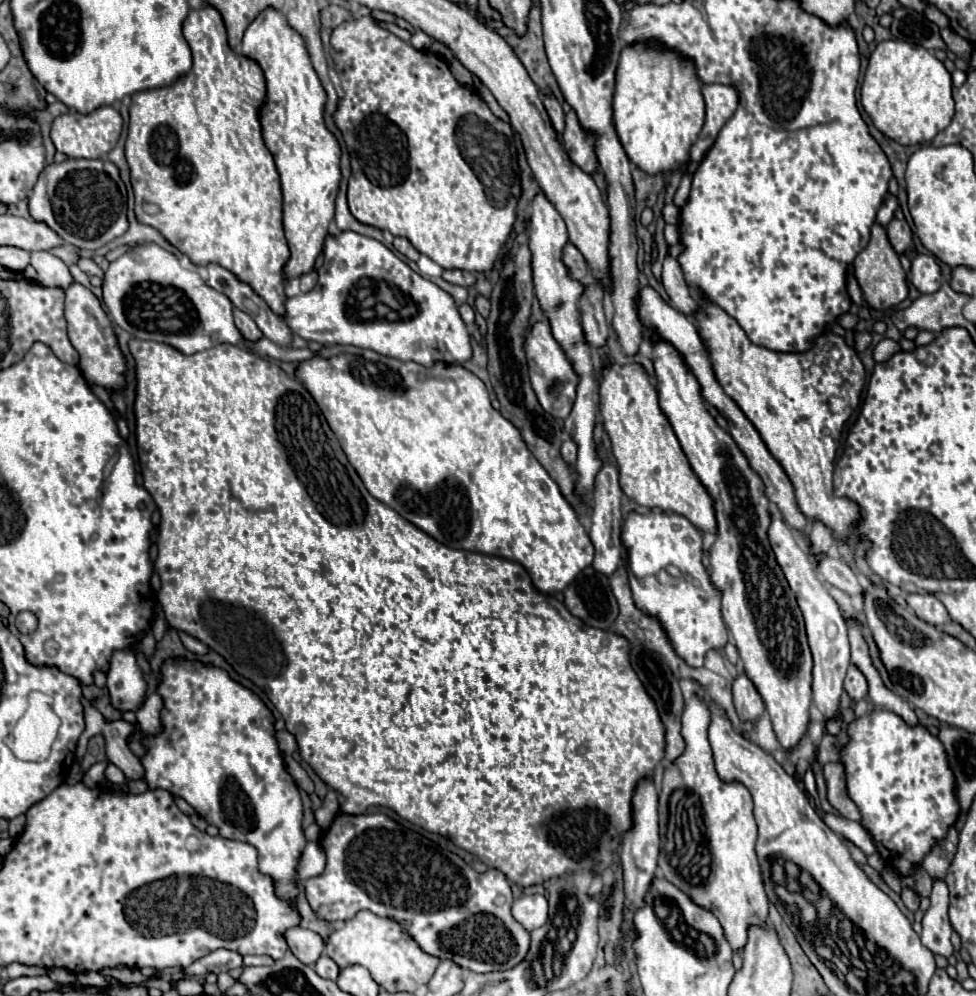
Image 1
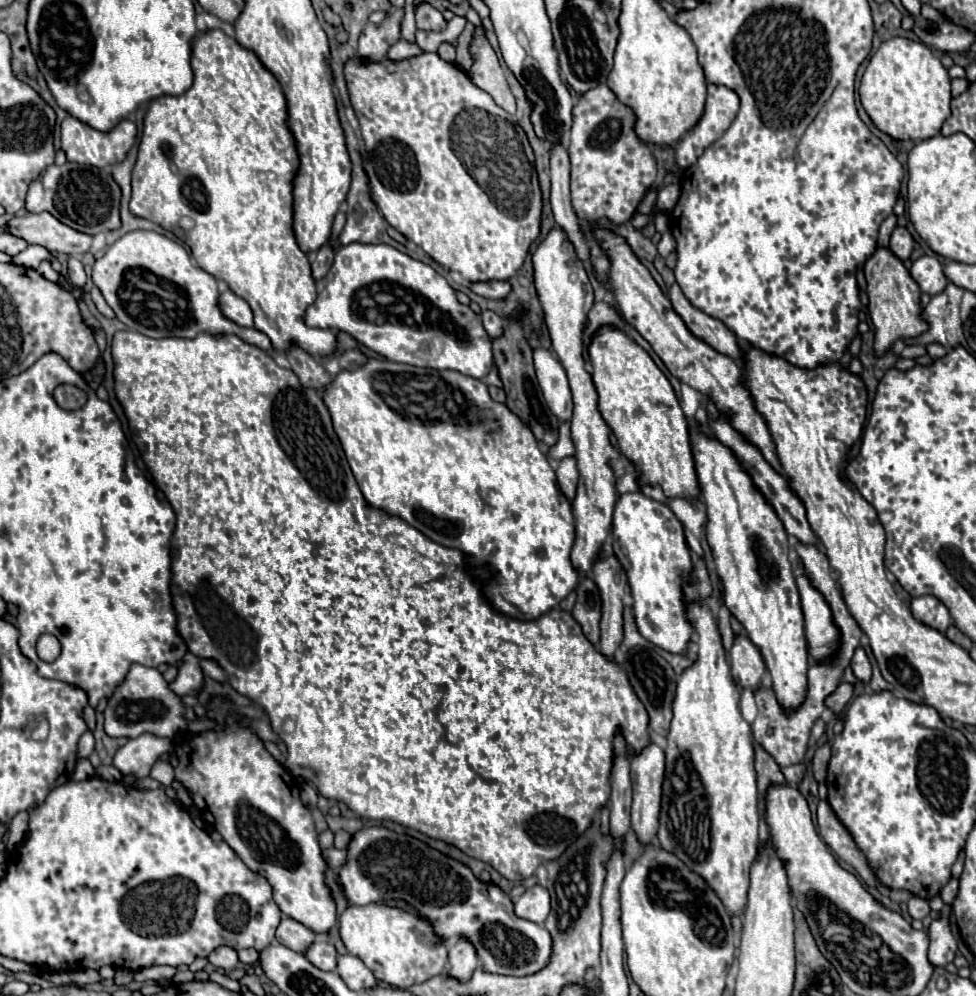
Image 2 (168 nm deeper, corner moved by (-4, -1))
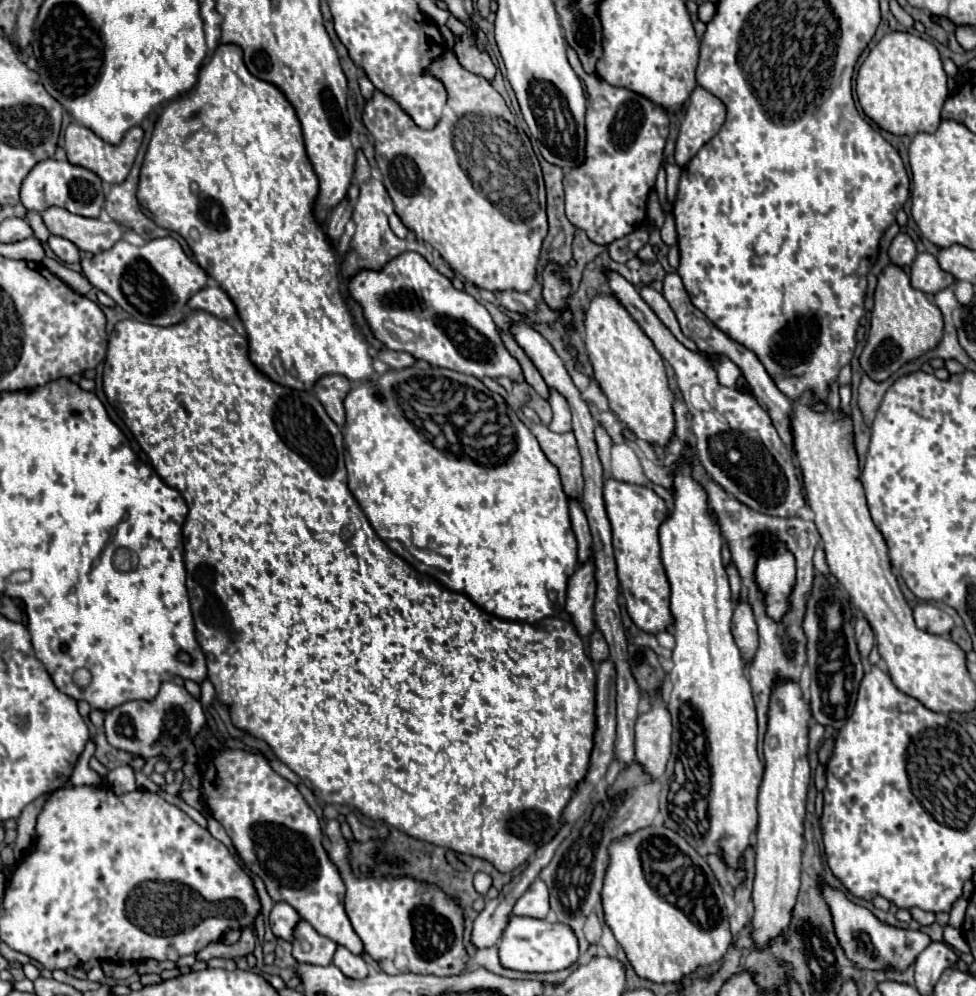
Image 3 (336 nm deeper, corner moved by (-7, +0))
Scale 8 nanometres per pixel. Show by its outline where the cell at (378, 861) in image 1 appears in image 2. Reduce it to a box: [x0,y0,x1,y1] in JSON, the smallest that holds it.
[337,826,553,976]

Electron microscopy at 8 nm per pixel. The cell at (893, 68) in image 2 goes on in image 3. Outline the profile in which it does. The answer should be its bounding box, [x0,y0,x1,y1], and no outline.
[856,33,948,137]

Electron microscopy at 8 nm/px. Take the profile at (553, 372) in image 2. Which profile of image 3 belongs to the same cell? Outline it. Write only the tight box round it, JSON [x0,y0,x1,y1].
[550,389,572,433]

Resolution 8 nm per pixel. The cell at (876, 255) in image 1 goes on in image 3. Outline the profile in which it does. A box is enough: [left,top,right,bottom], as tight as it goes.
[860,265,942,381]

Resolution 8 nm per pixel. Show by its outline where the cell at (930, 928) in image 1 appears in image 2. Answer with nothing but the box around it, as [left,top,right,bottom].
[929,906,957,966]

